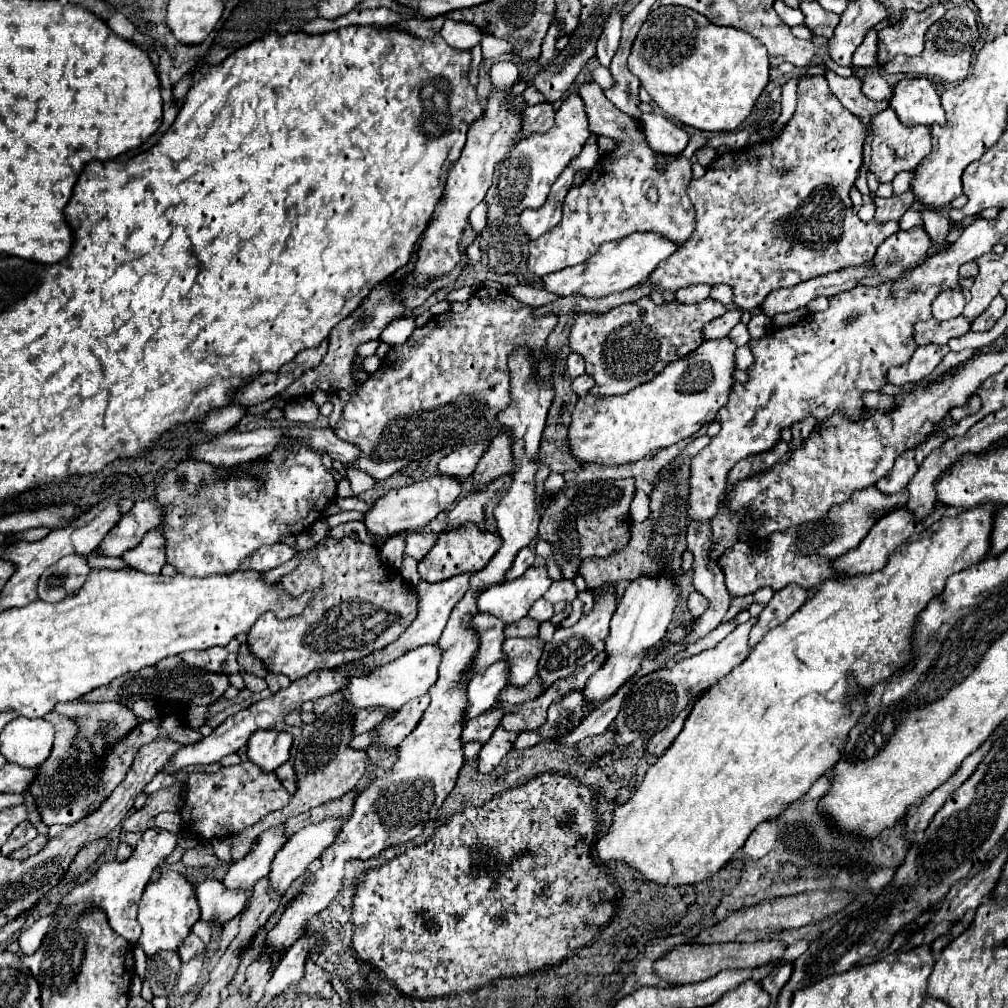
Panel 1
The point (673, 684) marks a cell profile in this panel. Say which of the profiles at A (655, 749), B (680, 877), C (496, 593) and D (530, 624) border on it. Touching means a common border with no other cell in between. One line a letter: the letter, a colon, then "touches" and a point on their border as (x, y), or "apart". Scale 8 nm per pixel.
A: touches (667, 726)
B: touches (721, 678)
C: apart
D: apart

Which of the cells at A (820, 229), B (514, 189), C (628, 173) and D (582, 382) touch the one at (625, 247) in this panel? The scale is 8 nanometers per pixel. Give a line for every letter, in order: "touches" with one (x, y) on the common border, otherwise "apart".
A: touches (659, 263)
B: apart
C: touches (613, 240)
D: apart

